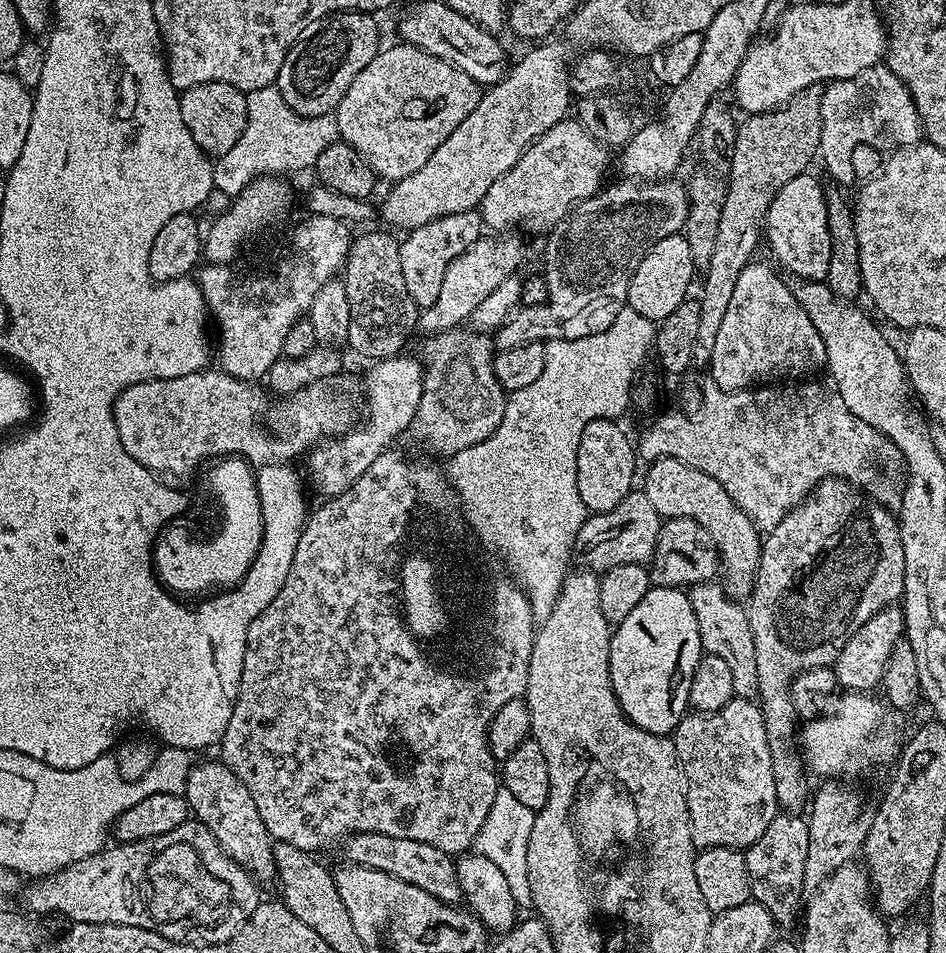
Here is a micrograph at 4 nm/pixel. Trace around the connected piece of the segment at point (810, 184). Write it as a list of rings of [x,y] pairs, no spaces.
[[[805,174],[786,182],[782,190],[768,207],[766,221],[766,244],[772,247],[776,255],[775,263],[785,273],[793,272],[793,277],[803,281],[818,280],[824,282],[827,278],[827,267],[830,264],[830,232],[827,230],[827,202],[824,200],[823,183]]]

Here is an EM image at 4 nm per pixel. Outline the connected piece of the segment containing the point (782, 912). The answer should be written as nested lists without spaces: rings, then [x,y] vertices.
[[[781,811],[772,819],[770,826],[766,826],[762,838],[758,838],[758,842],[754,842],[744,852],[752,900],[766,909],[773,925],[780,927],[781,924],[788,928],[795,920],[797,923],[801,915],[800,892],[805,891],[806,850],[810,850],[807,819],[803,815],[791,816],[790,813]]]

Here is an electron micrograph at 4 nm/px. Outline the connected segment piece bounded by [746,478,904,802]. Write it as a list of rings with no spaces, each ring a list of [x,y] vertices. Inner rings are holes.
[[[829,478],[821,480],[803,501],[791,508],[786,514],[786,518],[782,518],[782,522],[778,522],[778,526],[774,526],[772,532],[767,533],[763,537],[760,545],[760,561],[756,567],[756,577],[752,579],[748,596],[748,604],[746,603],[746,611],[748,613],[748,621],[750,622],[750,634],[754,634],[754,655],[758,661],[758,690],[760,691],[759,699],[762,701],[764,709],[764,721],[766,722],[766,738],[770,746],[770,758],[774,766],[774,782],[776,783],[776,799],[784,802],[784,800],[804,800],[807,801],[810,796],[808,792],[808,782],[804,778],[806,772],[803,761],[797,754],[794,745],[794,735],[798,730],[798,717],[791,706],[791,698],[789,696],[789,688],[792,680],[795,679],[797,673],[806,668],[826,667],[835,665],[838,654],[846,646],[846,642],[850,642],[850,638],[858,630],[858,626],[862,626],[862,622],[870,622],[870,618],[874,618],[874,614],[878,614],[878,610],[895,605],[897,601],[904,595],[904,551],[902,550],[902,538],[900,537],[900,526],[895,515],[892,516],[879,503],[879,499],[873,498],[863,491],[856,489],[855,483],[841,480],[839,478]]]

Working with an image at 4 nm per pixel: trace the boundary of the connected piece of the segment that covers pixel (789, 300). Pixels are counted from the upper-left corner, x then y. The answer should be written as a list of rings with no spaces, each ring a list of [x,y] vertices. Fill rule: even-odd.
[[[753,262],[738,274],[738,282],[734,285],[734,294],[730,298],[730,306],[722,318],[722,327],[718,330],[714,348],[711,350],[710,379],[724,392],[739,392],[759,385],[763,376],[772,378],[808,378],[816,371],[823,369],[828,363],[826,346],[814,330],[814,322],[802,310],[798,298],[794,298],[789,281],[783,275],[776,276],[777,269],[771,263]]]

